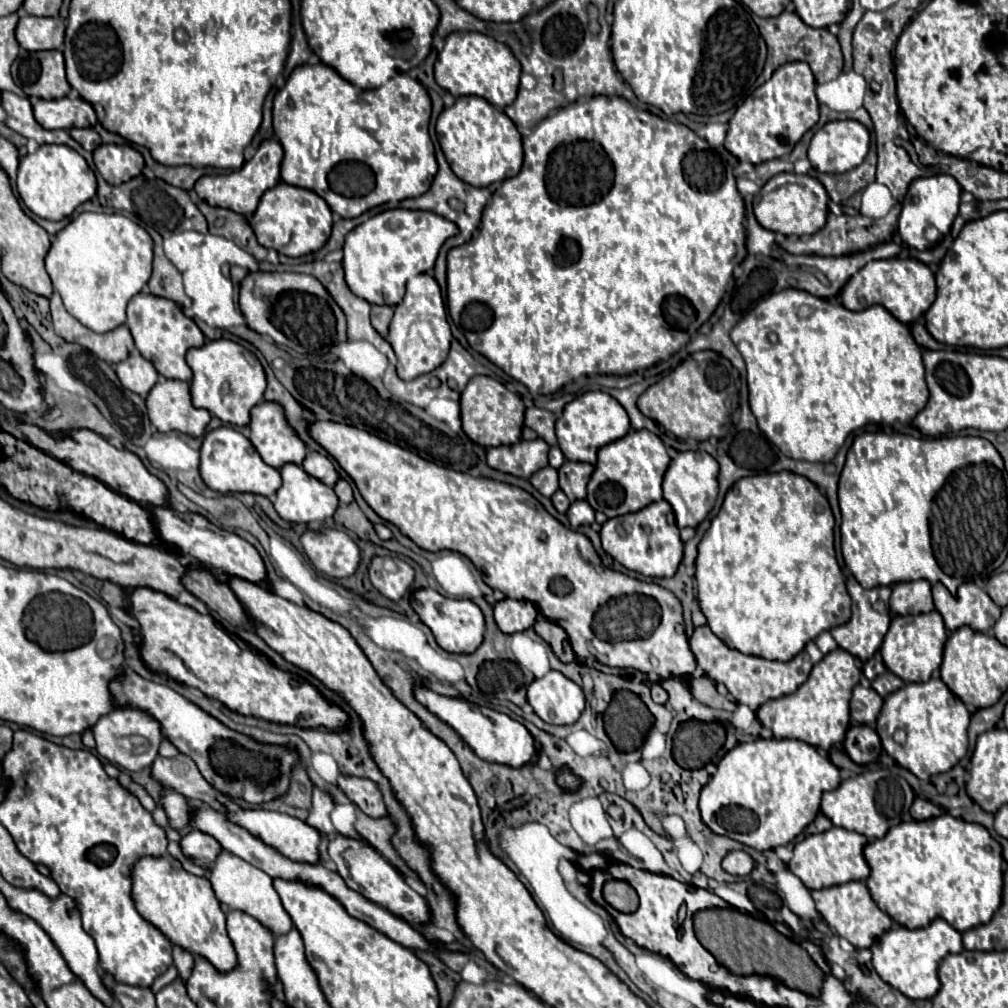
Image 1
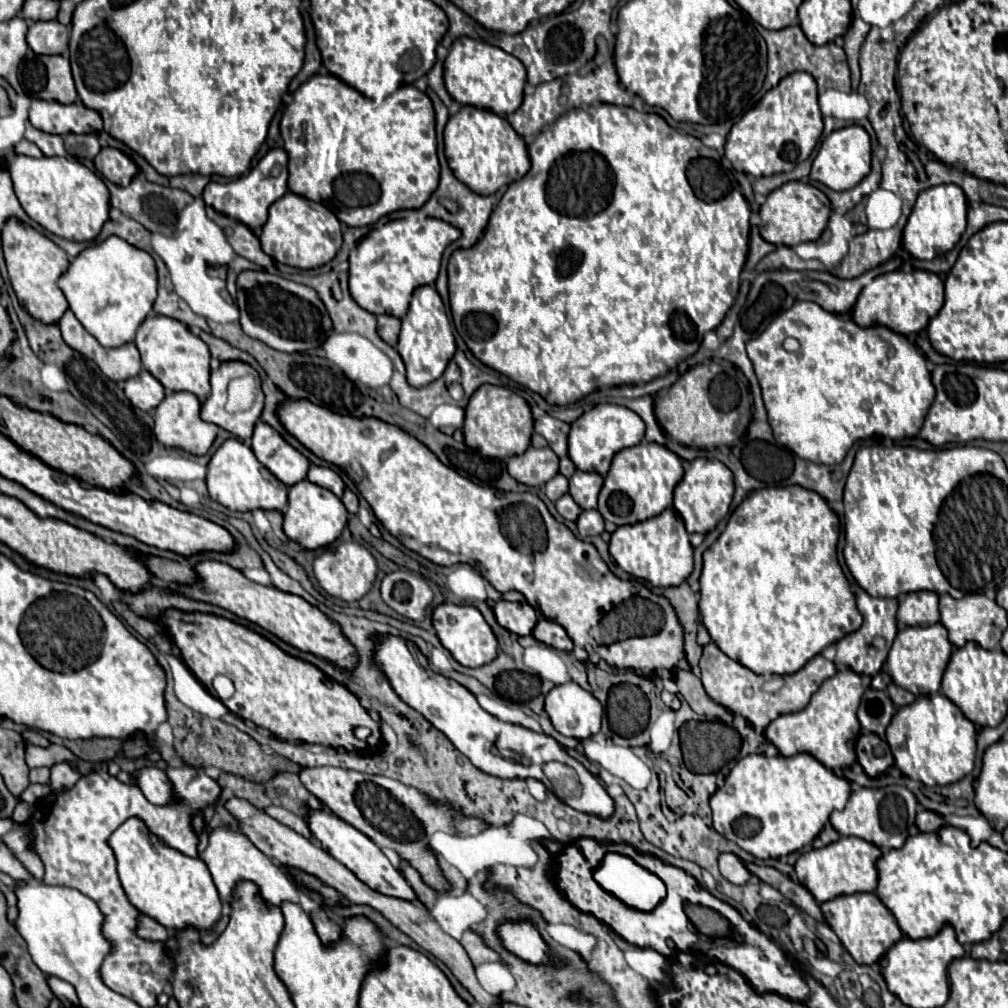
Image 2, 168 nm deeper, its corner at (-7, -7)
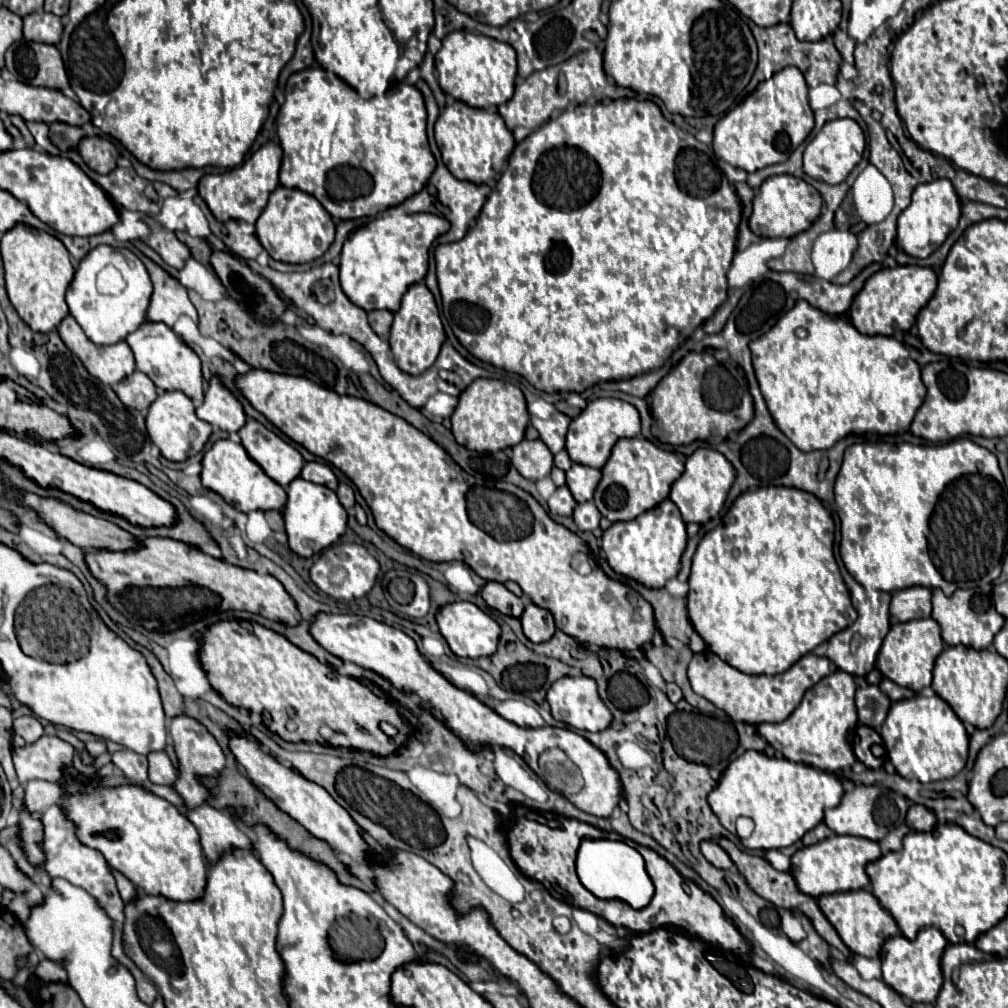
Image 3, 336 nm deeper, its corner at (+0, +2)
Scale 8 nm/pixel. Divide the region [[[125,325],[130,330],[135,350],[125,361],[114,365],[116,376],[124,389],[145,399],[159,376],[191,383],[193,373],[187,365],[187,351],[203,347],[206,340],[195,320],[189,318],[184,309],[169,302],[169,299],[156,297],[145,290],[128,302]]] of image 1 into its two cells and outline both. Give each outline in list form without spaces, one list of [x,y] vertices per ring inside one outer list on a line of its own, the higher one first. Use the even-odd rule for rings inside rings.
[[[145,290],[128,302],[125,325],[130,330],[135,350],[154,365],[159,376],[191,383],[193,373],[187,365],[187,351],[203,347],[206,340],[195,320],[189,318],[184,309],[169,302],[169,299],[156,297]]]
[[[138,350],[130,353],[125,361],[115,364],[114,370],[122,387],[143,399],[147,398],[159,378],[154,365],[144,359]]]

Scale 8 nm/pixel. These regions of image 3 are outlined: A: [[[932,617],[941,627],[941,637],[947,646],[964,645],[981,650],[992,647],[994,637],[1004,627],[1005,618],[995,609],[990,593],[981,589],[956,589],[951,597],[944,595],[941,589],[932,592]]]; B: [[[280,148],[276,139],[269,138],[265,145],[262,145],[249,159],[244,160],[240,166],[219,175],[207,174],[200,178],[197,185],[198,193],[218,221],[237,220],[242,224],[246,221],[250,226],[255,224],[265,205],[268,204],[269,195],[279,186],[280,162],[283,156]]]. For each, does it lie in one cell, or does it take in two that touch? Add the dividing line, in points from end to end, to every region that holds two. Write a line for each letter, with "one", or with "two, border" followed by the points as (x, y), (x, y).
A: one
B: one

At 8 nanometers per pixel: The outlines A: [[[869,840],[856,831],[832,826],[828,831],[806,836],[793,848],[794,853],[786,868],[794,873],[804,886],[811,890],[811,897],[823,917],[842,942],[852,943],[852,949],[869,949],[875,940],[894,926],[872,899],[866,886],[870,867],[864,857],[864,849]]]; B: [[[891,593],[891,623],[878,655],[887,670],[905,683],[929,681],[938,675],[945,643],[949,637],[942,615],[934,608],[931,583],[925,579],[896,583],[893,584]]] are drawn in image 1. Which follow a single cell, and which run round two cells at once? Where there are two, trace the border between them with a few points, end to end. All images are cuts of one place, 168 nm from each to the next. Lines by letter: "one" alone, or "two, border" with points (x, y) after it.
A: two, border (865, 882), (849, 880), (841, 884), (811, 890)
B: two, border (934, 610), (932, 609), (920, 614), (892, 615)

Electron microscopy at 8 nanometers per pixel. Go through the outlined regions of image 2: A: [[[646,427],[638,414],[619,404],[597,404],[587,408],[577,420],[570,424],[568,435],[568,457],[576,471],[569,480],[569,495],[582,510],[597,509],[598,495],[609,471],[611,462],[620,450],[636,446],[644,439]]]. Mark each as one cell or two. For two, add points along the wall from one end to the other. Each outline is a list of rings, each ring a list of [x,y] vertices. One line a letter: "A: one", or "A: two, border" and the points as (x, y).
A: two, border (576, 470), (594, 470), (603, 476)

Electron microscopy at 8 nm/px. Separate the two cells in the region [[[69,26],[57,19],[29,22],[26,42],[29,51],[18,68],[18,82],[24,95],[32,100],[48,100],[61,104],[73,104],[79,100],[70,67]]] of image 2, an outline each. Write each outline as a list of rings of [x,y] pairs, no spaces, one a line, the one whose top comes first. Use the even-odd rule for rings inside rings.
[[[57,19],[29,22],[26,42],[32,53],[39,55],[69,54],[69,26]]]
[[[29,50],[18,68],[18,82],[32,100],[66,105],[79,100],[69,56],[39,55]]]

